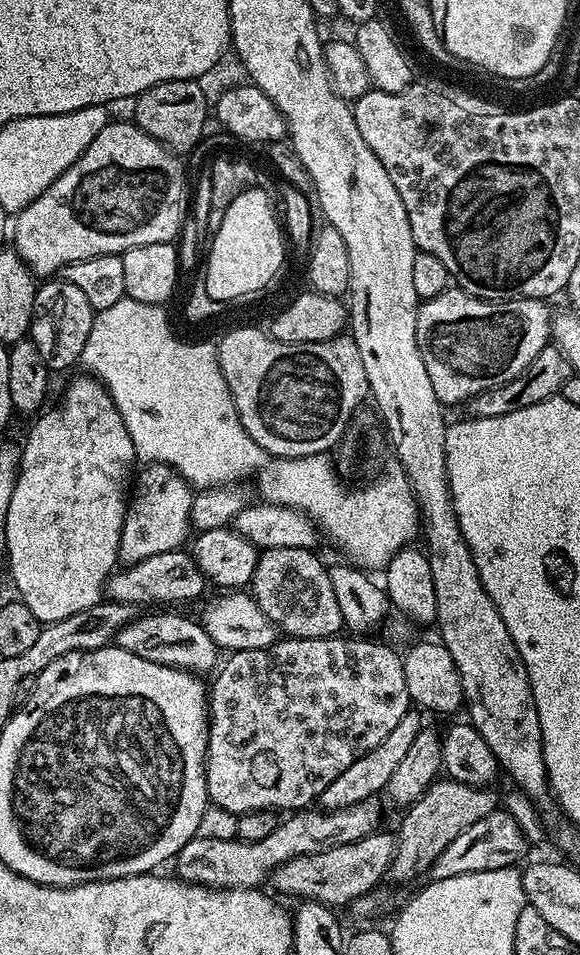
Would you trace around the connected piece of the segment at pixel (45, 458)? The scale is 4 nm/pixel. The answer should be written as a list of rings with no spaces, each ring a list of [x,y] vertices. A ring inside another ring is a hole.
[[[95,378],[84,379],[88,380],[76,380],[65,390],[64,404],[58,405],[57,408],[50,409],[51,407],[49,407],[43,414],[35,417],[35,420],[37,419],[36,425],[29,430],[28,437],[22,440],[24,453],[19,466],[19,476],[13,488],[13,496],[10,498],[9,513],[6,514],[5,534],[2,537],[2,543],[8,547],[8,572],[12,575],[12,584],[16,587],[17,594],[20,595],[17,597],[26,606],[30,606],[30,614],[34,614],[34,618],[38,618],[41,625],[62,622],[62,618],[70,618],[70,614],[78,614],[90,606],[101,603],[108,577],[112,575],[118,564],[124,511],[128,509],[130,481],[134,476],[132,464],[137,463],[134,442],[130,442],[130,434],[122,422],[122,414],[118,414],[110,394],[99,380]]]

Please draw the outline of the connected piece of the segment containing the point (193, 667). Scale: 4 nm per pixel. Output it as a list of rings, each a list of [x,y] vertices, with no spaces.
[[[152,610],[149,616],[137,615],[121,628],[115,643],[130,654],[138,654],[138,658],[146,658],[155,664],[182,668],[193,674],[211,673],[217,667],[216,643],[206,634],[203,623],[199,619],[191,620],[188,616],[179,616],[176,610]]]

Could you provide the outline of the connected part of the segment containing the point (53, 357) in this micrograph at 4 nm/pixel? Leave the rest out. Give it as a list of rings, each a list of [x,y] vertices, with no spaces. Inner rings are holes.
[[[48,278],[36,289],[30,338],[34,346],[38,346],[38,354],[53,372],[60,372],[79,361],[82,350],[86,346],[86,338],[90,338],[90,326],[94,322],[96,312],[90,306],[86,294],[78,290],[63,278]]]

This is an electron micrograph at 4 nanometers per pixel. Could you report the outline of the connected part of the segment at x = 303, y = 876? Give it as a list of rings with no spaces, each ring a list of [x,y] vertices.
[[[377,830],[366,838],[349,844],[333,844],[311,852],[305,856],[295,856],[276,865],[271,874],[270,884],[288,896],[300,896],[301,901],[316,900],[319,904],[337,906],[359,901],[372,892],[371,888],[388,876],[388,867],[392,864],[396,849],[396,833],[389,830]]]

